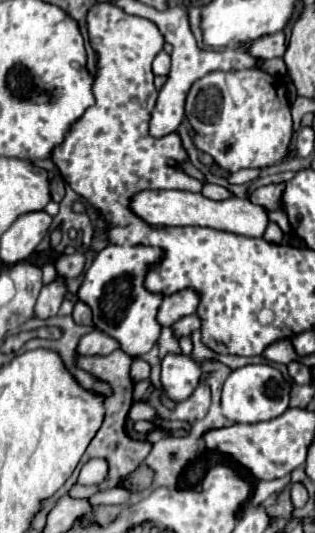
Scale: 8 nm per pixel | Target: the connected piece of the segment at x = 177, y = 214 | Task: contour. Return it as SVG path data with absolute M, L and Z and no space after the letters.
M142 190L130 198L130 210L148 224L162 224L162 226L208 226L214 230L226 230L242 236L262 236L268 226L268 216L262 206L254 206L250 200L242 198L228 198L228 200L208 200L202 194L186 192L186 190Z

